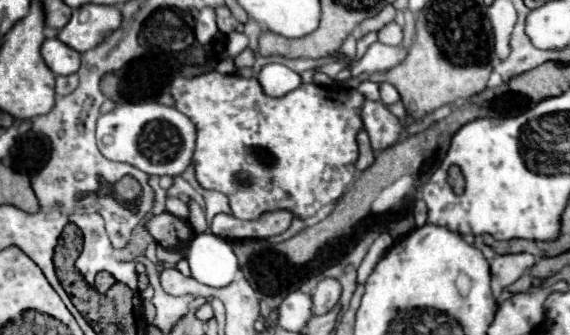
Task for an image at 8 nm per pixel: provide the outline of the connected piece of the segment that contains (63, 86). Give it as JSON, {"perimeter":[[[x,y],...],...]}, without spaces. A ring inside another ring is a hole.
{"perimeter":[[[72,73],[72,75],[66,75],[66,77],[56,77],[56,93],[58,95],[68,95],[68,93],[72,93],[74,89],[76,89],[76,85],[78,85],[78,75],[76,73]]]}

